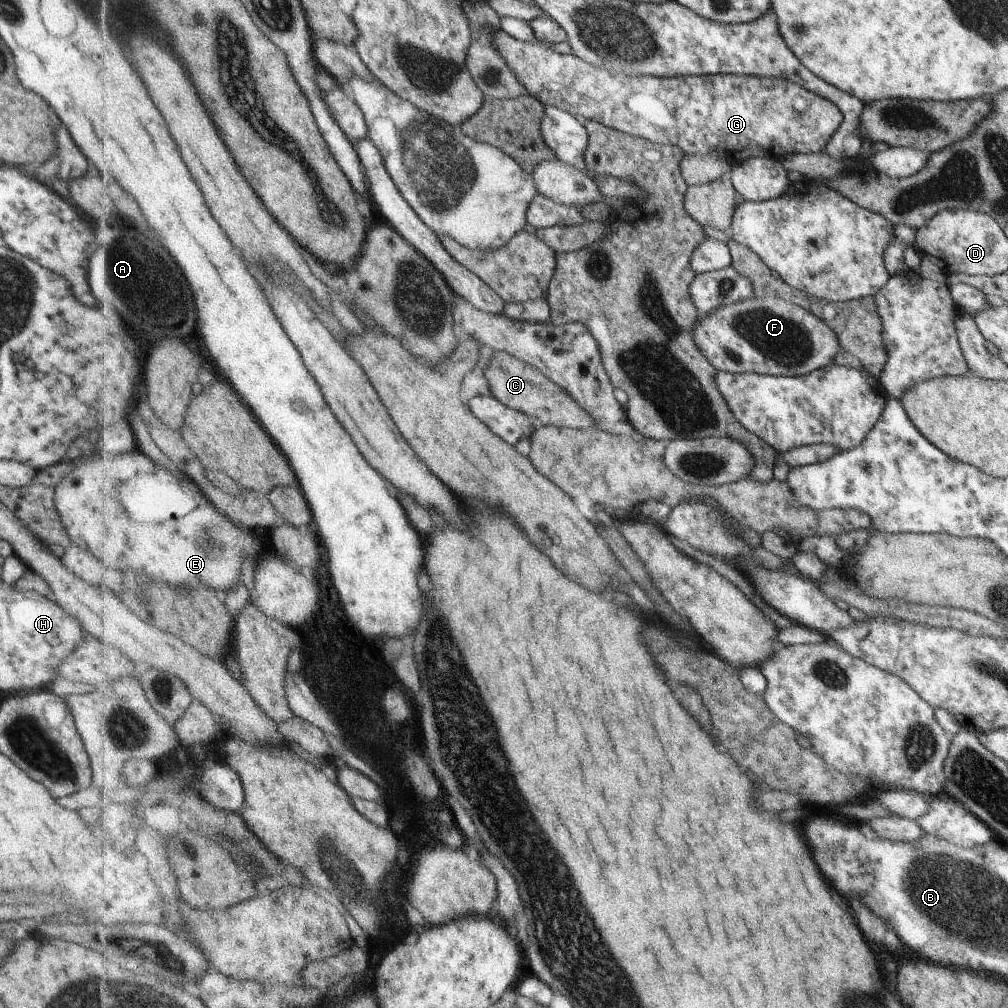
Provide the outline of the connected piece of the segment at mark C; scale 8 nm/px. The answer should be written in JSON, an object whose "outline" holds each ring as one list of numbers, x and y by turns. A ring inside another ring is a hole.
{"outline":[[505,351,494,352,484,368,492,396,505,406,533,416,542,426,555,425,570,429,595,429,597,422,592,416,554,380,534,366]]}

